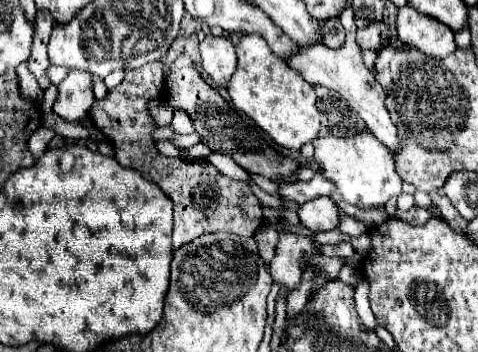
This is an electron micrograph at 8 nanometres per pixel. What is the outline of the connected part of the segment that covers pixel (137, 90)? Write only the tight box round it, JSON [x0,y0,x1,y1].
[90,61,264,249]

